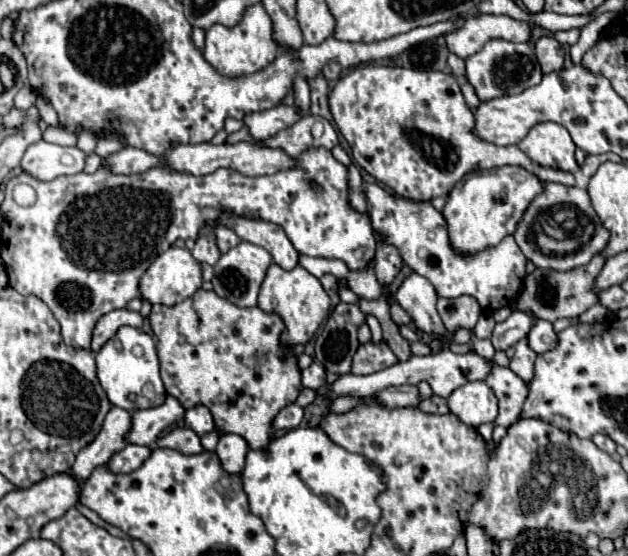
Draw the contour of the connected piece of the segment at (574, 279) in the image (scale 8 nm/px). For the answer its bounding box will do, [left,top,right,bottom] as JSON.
[514,255,606,321]

